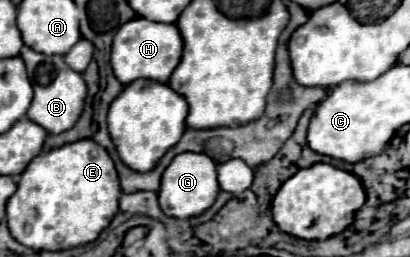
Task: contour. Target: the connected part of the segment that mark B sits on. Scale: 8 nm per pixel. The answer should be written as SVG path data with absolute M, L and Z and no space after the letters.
M26 46L22 48L20 54L26 62L30 82L34 86L34 100L32 100L26 116L32 122L38 122L50 134L60 134L64 130L70 130L74 126L74 122L78 120L82 106L84 106L84 98L86 98L86 82L82 80L82 74L70 70L70 66L66 66L62 56L46 56L46 54L34 52Z

